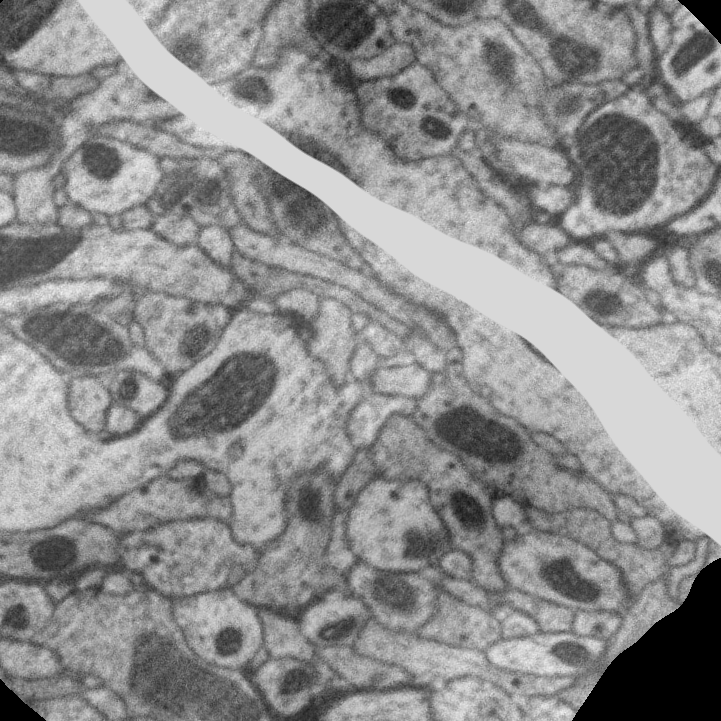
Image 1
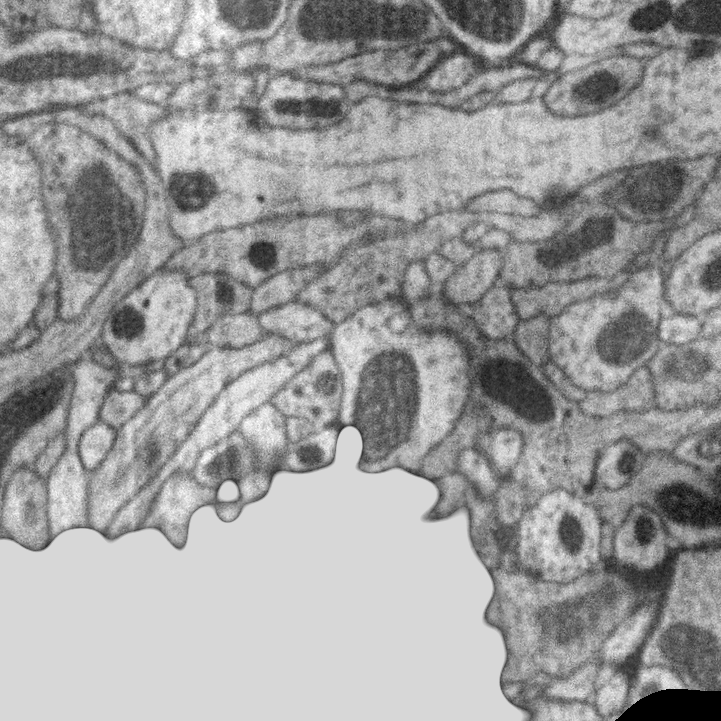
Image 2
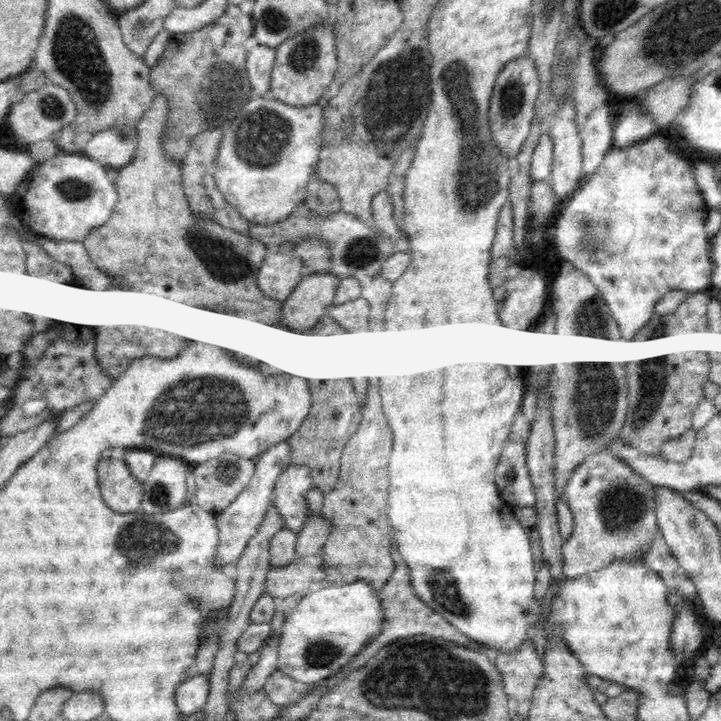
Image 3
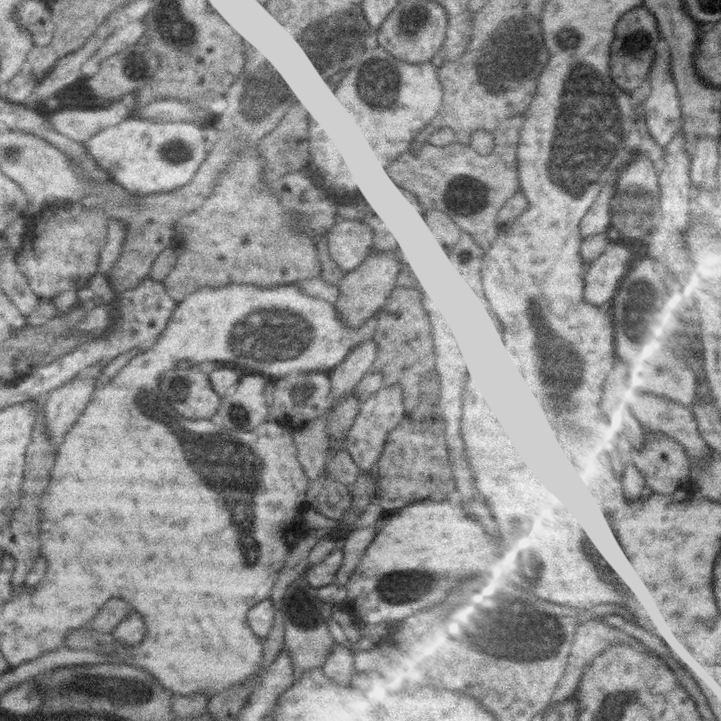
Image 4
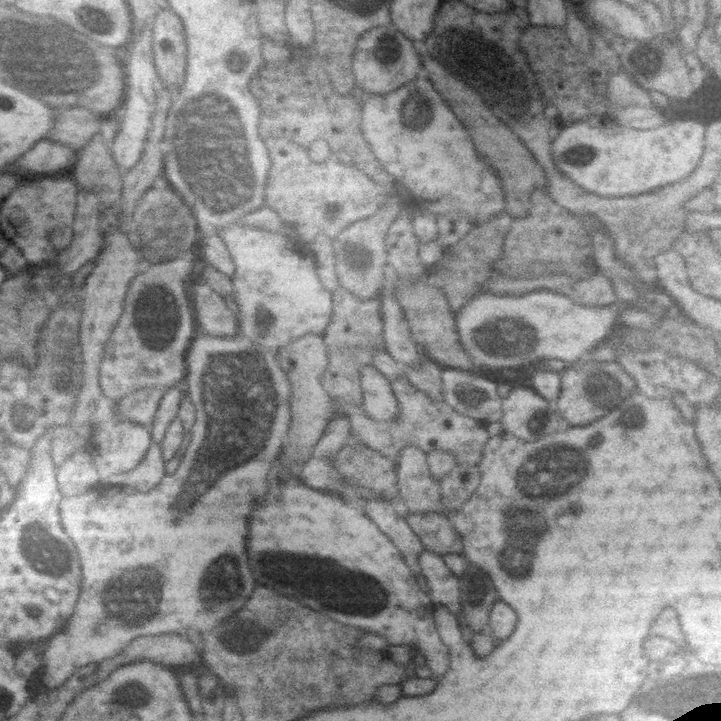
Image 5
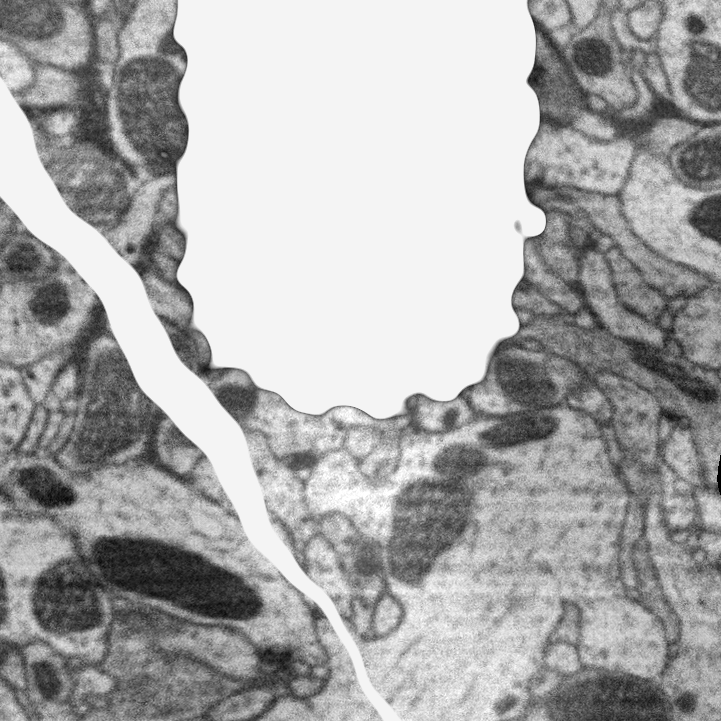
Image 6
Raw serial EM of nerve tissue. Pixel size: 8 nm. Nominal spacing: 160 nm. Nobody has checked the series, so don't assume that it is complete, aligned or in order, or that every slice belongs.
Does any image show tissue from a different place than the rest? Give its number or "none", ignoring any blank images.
none

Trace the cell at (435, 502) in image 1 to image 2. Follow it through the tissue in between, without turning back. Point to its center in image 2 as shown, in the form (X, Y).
(552, 298)

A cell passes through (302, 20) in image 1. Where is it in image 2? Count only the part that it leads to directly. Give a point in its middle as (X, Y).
(130, 117)

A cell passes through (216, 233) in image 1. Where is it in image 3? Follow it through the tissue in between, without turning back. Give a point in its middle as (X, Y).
(289, 493)

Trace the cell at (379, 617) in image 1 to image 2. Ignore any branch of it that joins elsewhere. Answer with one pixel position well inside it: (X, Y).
(635, 395)

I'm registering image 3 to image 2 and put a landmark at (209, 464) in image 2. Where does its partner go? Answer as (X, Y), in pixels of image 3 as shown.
(157, 589)

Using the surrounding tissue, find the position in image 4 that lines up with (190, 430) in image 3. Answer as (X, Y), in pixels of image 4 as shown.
(265, 350)

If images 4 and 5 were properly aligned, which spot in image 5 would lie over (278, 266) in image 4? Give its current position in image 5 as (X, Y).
(496, 268)

